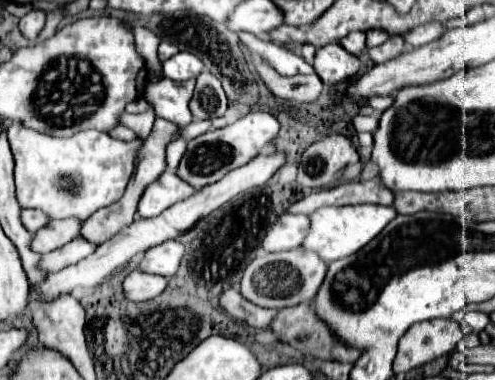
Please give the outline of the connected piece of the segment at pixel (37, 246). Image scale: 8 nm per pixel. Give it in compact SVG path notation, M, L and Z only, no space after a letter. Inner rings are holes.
M52 219L48 225L44 225L40 231L32 237L32 251L34 253L50 253L64 243L70 243L80 235L80 223L76 219Z

